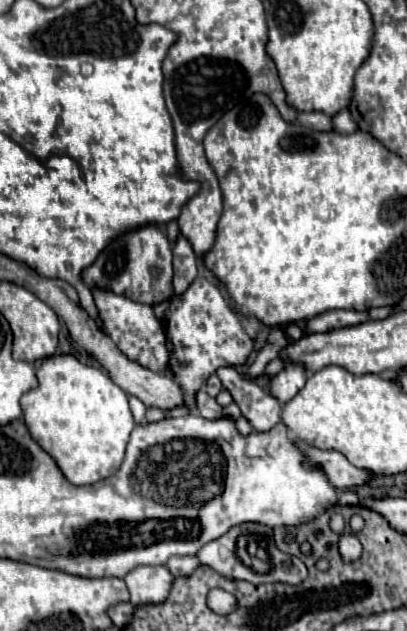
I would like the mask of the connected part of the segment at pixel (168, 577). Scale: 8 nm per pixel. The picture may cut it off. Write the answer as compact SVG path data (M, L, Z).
M142 565L130 571L124 577L124 581L132 595L130 603L134 607L140 607L164 603L170 593L174 577L166 565Z

